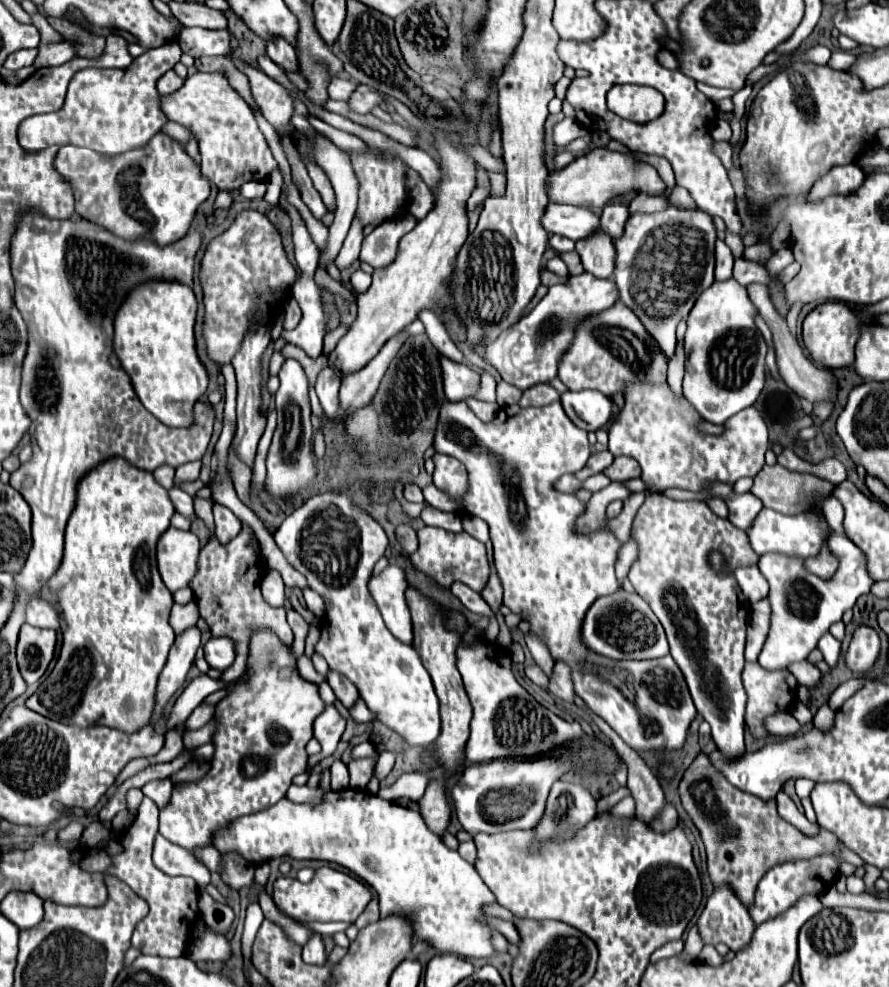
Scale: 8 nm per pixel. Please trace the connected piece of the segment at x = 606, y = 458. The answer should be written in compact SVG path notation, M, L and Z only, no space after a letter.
M601 451L601 453L593 453L591 457L589 457L589 461L587 461L587 465L581 469L581 471L577 471L575 475L579 477L579 479L587 479L587 477L591 477L591 475L595 475L595 473L601 473L601 471L605 471L611 463L613 463L613 455L609 453L609 451Z

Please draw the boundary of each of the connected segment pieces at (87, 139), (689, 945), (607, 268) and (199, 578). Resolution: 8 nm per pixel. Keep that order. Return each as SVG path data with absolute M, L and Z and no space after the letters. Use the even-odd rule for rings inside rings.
M175 41L151 49L149 53L137 57L127 69L87 68L79 71L71 79L65 105L59 111L47 113L47 115L27 117L19 125L19 145L27 151L41 151L41 149L51 147L51 145L57 145L57 147L77 145L77 147L89 147L89 149L95 149L95 151L103 151L107 155L125 153L129 149L137 149L137 147L145 145L169 121L167 115L163 115L163 109L161 109L161 95L157 91L157 81L166 71L173 69L180 58L181 48Z
M693 927L693 929L689 931L687 939L685 939L685 951L687 951L691 957L699 957L703 945L705 945L705 943L701 941L701 937L699 937L699 933L697 933L697 927Z
M599 233L589 239L583 239L577 243L575 251L581 255L581 261L587 273L593 273L595 277L601 277L601 279L607 279L613 275L615 247L607 235Z
M195 497L195 515L205 523L205 527L209 527L211 535L209 535L207 545L201 549L199 571L189 587L195 593L199 613L207 621L209 629L219 631L219 637L223 637L223 635L231 637L239 645L235 663L223 675L223 679L231 681L231 679L239 679L245 673L247 655L249 655L249 641L255 631L269 629L285 645L293 643L293 633L291 633L291 627L287 625L285 609L271 607L261 595L263 563L261 563L261 555L255 549L255 543L257 543L255 531L247 523L243 523L241 533L231 543L221 545L219 539L215 537L215 531L213 531L213 499Z

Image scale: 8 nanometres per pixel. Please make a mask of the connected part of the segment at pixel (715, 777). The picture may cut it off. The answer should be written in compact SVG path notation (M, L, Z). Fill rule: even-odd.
M699 753L691 767L685 771L679 783L679 795L685 811L701 831L713 885L729 883L735 895L739 895L745 905L753 903L759 879L773 865L789 859L809 859L833 851L841 861L863 867L863 859L859 859L859 855L855 855L851 849L839 847L839 839L831 831L819 827L819 833L809 837L797 827L783 821L771 803L765 803L751 793L731 787L731 783L727 783L727 779L715 769L707 753Z

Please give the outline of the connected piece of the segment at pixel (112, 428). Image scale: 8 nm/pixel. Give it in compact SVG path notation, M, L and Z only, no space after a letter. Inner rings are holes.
M27 213L23 215L23 219L19 221L17 225L17 231L15 231L15 237L11 241L11 267L13 267L13 277L15 277L15 305L19 307L25 323L27 323L27 329L29 329L29 347L27 347L27 357L23 361L23 383L21 383L21 405L23 409L27 411L27 415L33 419L33 427L31 427L31 447L33 447L33 455L27 463L23 463L17 471L11 473L11 485L23 495L23 499L29 503L31 511L33 511L33 549L31 549L31 555L27 557L27 563L25 567L15 575L15 583L21 591L25 591L25 595L29 595L29 601L27 601L27 623L29 625L35 625L35 627L47 627L47 629L59 629L61 627L61 615L59 611L55 609L53 603L49 603L47 599L43 599L39 593L41 593L41 587L43 583L49 579L51 573L57 571L59 563L63 561L63 547L65 547L65 528L67 525L67 519L75 507L75 487L77 487L77 481L89 471L93 469L97 463L109 459L109 457L115 457L115 455L121 455L125 457L129 463L133 463L135 467L139 469L145 469L145 471L153 471L157 469L159 465L163 463L169 463L171 467L179 467L183 463L189 463L189 461L197 461L203 457L207 445L209 445L209 439L211 439L211 431L213 431L213 421L215 421L215 415L213 415L213 409L207 405L207 403L197 403L195 405L195 425L187 427L187 429L171 429L167 425L163 425L157 417L153 417L139 401L139 397L135 395L133 391L133 385L131 385L131 379L129 375L123 371L123 369L113 369L113 365L109 363L109 357L113 355L113 321L115 321L115 315L121 307L121 303L127 299L127 295L143 285L143 283L149 283L149 281L179 281L179 283L185 283L189 287L193 287L193 267L195 267L195 255L197 251L201 249L201 243L203 243L203 233L199 229L199 223L197 223L197 215L187 231L185 237L181 237L179 241L171 243L171 245L157 245L151 237L143 237L139 241L125 241L117 235L113 235L111 231L107 231L105 227L99 227L95 223L89 223L85 219L65 219L65 221L57 221L57 219L47 219L43 215L33 215L33 213Z

